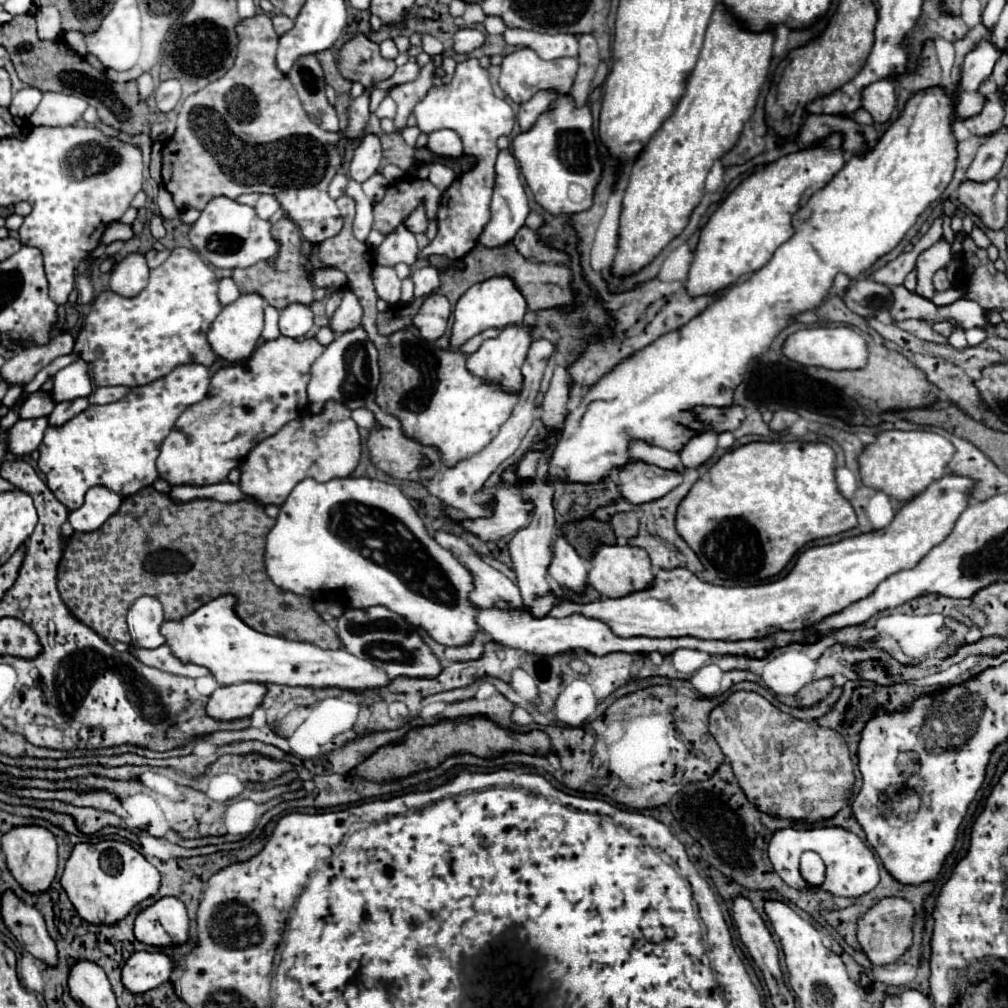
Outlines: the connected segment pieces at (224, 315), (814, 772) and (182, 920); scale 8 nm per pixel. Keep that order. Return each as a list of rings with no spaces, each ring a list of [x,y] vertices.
[[[243,294],[233,304],[225,306],[219,312],[219,316],[213,320],[207,332],[207,340],[219,358],[237,364],[237,362],[245,362],[253,354],[263,330],[263,306],[265,300],[259,294]]]
[[[735,692],[709,716],[711,736],[721,746],[747,800],[775,818],[815,824],[847,806],[855,786],[849,746],[837,730],[797,720],[755,692]]]
[[[161,898],[135,920],[135,938],[149,946],[179,946],[189,940],[189,916],[179,898]]]

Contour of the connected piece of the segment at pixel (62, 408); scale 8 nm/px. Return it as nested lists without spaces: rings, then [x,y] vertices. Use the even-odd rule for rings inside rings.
[[[77,398],[75,402],[59,402],[55,406],[53,414],[49,416],[49,424],[51,426],[63,426],[67,420],[71,420],[77,414],[81,414],[87,406],[89,406],[87,398]]]

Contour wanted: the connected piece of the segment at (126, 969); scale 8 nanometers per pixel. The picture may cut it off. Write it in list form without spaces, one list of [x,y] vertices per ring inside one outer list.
[[[135,952],[121,970],[121,982],[133,994],[143,994],[167,982],[175,968],[163,952]]]

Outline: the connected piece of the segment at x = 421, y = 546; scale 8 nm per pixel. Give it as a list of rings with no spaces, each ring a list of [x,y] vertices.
[[[305,478],[301,480],[293,492],[287,496],[287,500],[283,502],[283,506],[279,508],[279,516],[277,522],[273,526],[273,530],[267,536],[267,546],[265,546],[265,568],[269,578],[283,590],[287,592],[295,592],[313,600],[337,600],[341,606],[357,606],[357,608],[369,608],[369,606],[385,606],[397,614],[401,614],[403,618],[407,618],[413,626],[421,626],[427,630],[427,634],[437,640],[443,646],[463,646],[463,644],[471,644],[473,638],[477,636],[477,632],[481,630],[481,626],[477,624],[477,608],[471,604],[469,600],[469,592],[475,588],[473,584],[473,576],[471,572],[461,566],[457,562],[457,558],[453,558],[453,554],[449,550],[445,550],[443,546],[439,546],[425,530],[421,518],[417,516],[415,508],[409,504],[409,500],[401,494],[401,490],[393,484],[381,482],[381,480],[371,480],[371,478],[333,478],[329,482],[317,482],[313,478]]]

